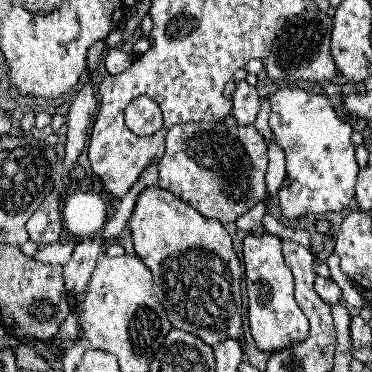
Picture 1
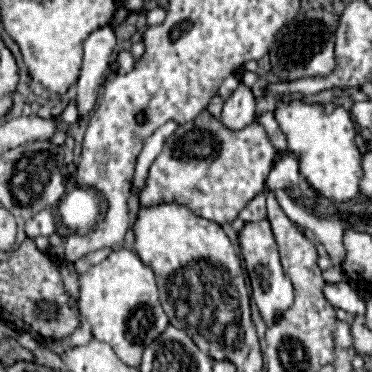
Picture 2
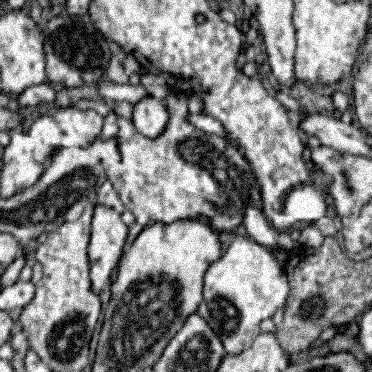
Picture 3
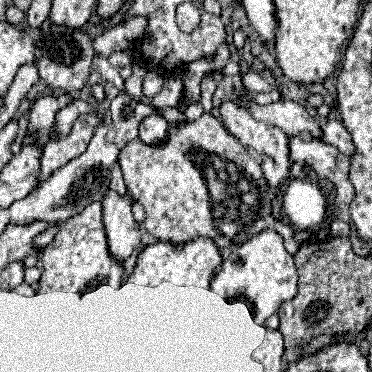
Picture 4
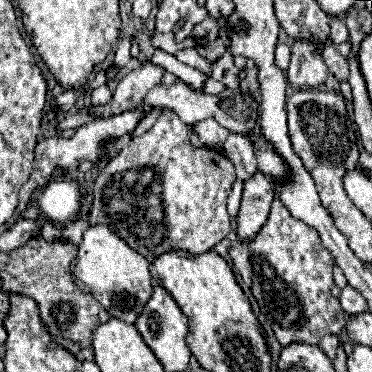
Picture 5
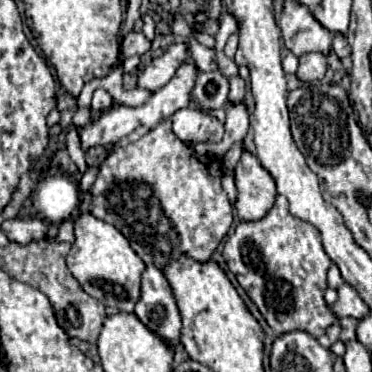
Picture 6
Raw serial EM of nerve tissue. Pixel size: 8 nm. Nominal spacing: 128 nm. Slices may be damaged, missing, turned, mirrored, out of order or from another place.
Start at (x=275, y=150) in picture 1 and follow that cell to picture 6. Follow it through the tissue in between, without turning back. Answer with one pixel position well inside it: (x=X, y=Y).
(x=281, y=263)

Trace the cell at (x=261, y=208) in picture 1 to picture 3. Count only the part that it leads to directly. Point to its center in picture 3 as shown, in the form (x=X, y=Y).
(x=107, y=196)

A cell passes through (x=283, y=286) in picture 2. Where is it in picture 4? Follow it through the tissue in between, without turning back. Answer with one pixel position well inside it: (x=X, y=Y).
(x=119, y=225)

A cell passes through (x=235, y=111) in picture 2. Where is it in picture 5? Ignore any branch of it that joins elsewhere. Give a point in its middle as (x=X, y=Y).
(x=210, y=132)

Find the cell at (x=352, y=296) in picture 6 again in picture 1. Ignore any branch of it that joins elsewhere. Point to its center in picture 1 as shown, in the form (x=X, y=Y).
(x=327, y=290)

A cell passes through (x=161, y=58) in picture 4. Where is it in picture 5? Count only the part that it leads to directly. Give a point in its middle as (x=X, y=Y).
(x=173, y=10)

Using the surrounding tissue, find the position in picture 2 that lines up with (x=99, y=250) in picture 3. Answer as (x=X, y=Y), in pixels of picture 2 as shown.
(x=263, y=252)

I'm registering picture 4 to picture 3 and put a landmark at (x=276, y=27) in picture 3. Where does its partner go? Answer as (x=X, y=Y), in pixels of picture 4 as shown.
(x=267, y=25)

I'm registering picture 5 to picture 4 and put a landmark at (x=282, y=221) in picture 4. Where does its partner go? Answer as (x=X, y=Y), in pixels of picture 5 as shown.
(x=89, y=221)

